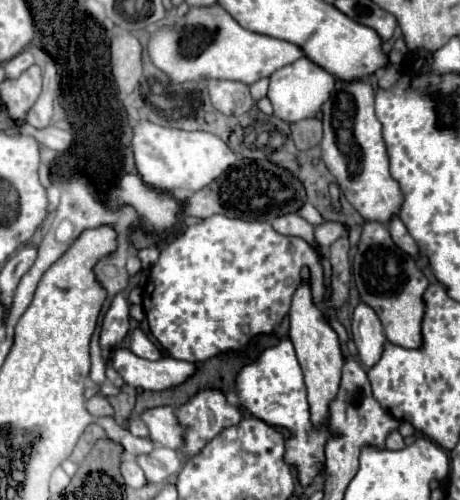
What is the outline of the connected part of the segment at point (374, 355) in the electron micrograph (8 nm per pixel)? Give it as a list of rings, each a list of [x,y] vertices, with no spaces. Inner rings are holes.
[[[359,304],[353,314],[351,332],[353,332],[353,340],[357,344],[357,350],[359,350],[361,364],[365,368],[373,368],[373,364],[377,364],[377,360],[381,358],[383,346],[385,346],[383,326],[381,326],[375,310],[369,308],[367,304]]]

